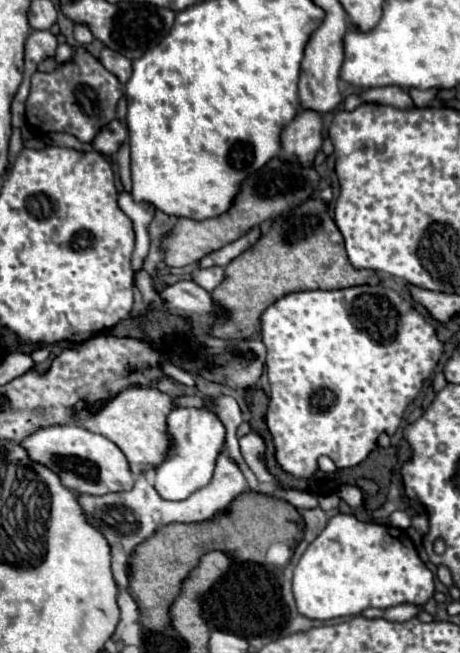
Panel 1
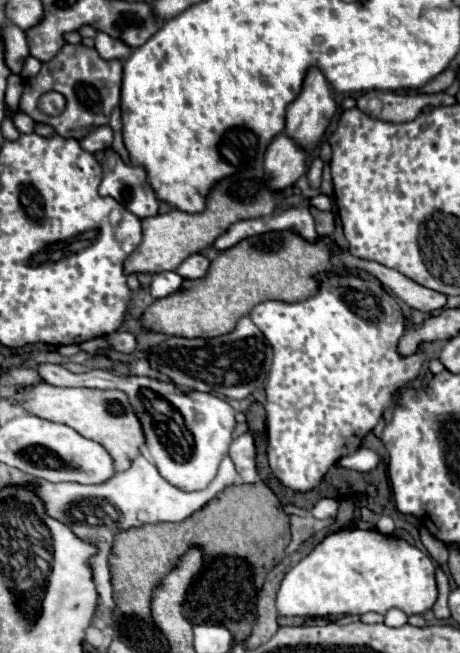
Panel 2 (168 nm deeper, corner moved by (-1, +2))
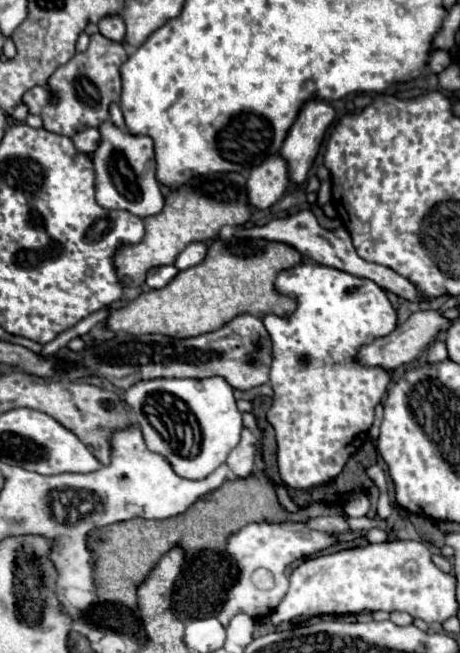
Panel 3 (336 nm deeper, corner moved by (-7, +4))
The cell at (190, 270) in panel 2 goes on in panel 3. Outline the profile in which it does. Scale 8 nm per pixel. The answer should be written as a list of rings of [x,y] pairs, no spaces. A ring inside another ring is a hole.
[[[193,242],[177,256],[175,266],[179,270],[187,270],[187,268],[193,268],[193,266],[201,264],[205,256],[207,256],[207,246],[203,242]]]

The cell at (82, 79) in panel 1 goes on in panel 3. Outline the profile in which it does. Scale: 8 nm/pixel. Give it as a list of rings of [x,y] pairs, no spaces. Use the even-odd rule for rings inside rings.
[[[93,34],[89,48],[77,52],[65,66],[59,66],[45,86],[35,86],[23,94],[23,104],[29,108],[29,114],[35,114],[43,120],[45,130],[73,138],[85,128],[99,128],[109,120],[109,106],[119,102],[121,96],[121,64],[127,60],[123,44],[109,42],[101,34]],[[51,92],[57,92],[57,106],[51,104]]]

